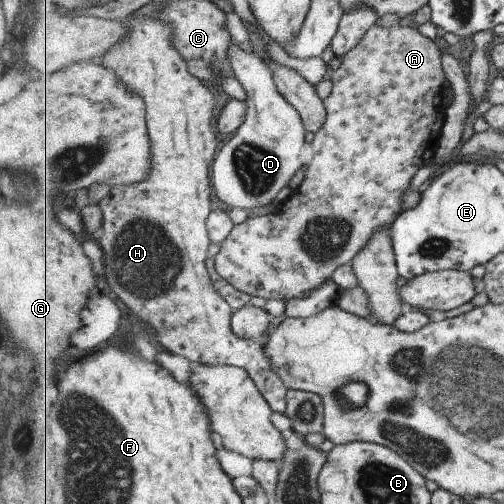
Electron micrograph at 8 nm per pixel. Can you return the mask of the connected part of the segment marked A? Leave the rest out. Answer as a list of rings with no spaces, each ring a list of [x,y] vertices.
[[[374,24],[362,38],[362,41],[351,52],[343,57],[344,63],[337,71],[331,75],[333,82],[332,91],[324,99],[324,105],[328,112],[325,126],[314,135],[311,143],[314,155],[311,162],[307,165],[303,184],[290,198],[284,198],[279,210],[274,213],[253,216],[248,221],[235,225],[231,234],[224,243],[220,245],[220,251],[211,261],[214,274],[230,282],[237,290],[259,296],[265,300],[279,298],[283,301],[290,301],[292,298],[308,295],[312,290],[319,288],[327,279],[334,279],[333,276],[339,267],[344,264],[351,264],[357,253],[369,242],[374,230],[380,226],[393,228],[396,218],[401,214],[401,197],[406,190],[413,189],[412,180],[419,172],[420,168],[425,167],[436,158],[436,152],[440,147],[440,136],[442,126],[446,120],[446,107],[444,105],[444,94],[449,85],[446,72],[442,61],[442,50],[437,46],[436,41],[421,34],[417,28],[411,26],[394,25],[381,27]]]

